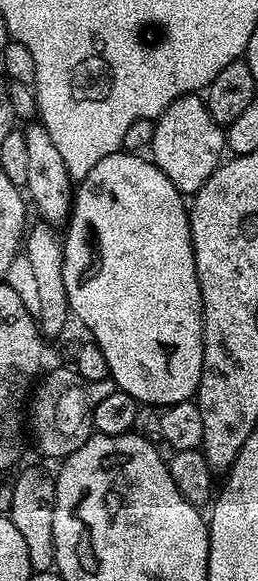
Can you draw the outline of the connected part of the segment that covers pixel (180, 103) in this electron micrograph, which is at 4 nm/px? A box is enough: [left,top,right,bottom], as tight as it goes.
[151,93,226,195]

